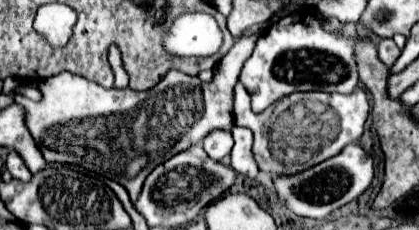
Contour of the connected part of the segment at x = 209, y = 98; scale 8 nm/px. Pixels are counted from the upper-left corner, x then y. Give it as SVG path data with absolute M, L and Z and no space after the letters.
M262 33L240 37L234 43L234 47L228 51L228 55L222 61L218 61L218 65L214 67L214 77L210 83L204 83L198 77L190 77L180 71L168 71L164 79L148 91L134 91L130 87L104 89L98 83L92 83L80 75L62 71L38 83L38 89L42 93L40 101L30 101L22 95L16 95L16 103L26 111L26 127L48 163L84 163L84 169L98 171L100 175L106 175L108 179L114 179L120 185L124 185L134 203L140 195L146 175L154 167L174 157L176 153L188 149L190 145L200 143L214 129L232 129L234 125L232 89L238 81L244 61L250 57L254 43L258 41L260 35Z

